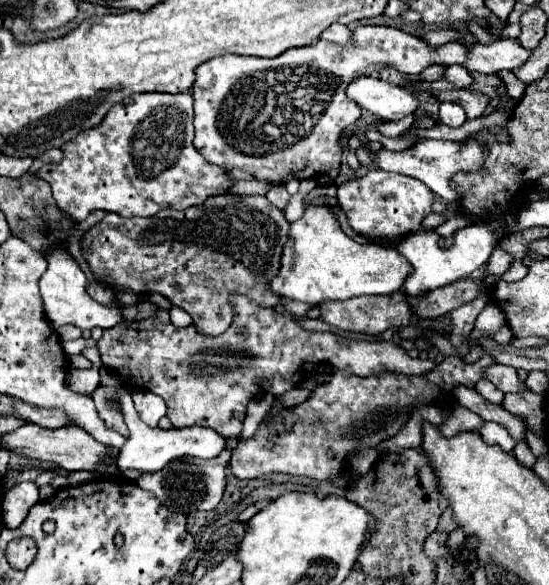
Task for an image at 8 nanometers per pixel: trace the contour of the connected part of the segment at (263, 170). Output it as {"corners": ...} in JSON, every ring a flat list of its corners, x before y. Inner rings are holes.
{"corners":[[357,26,353,28,351,44,333,44,319,40,313,46,295,48,283,52,279,58,243,58,225,54,223,58,211,58,211,62,203,62,197,70,197,78,193,84,195,98,195,148,217,166,227,170,241,168,255,176,261,182,283,184,291,178,309,178,313,174,337,168,341,164,341,146,339,134,355,124,361,118,361,108,347,98,345,88,349,82,361,76,375,76,381,68,395,68,405,74,421,74,429,64,463,64,469,72,495,74,499,70,513,70,528,60,531,52,523,50,515,38,497,40,489,46,473,44,471,48,459,42,447,42,439,48,429,48,417,36,407,34,389,26]]}

